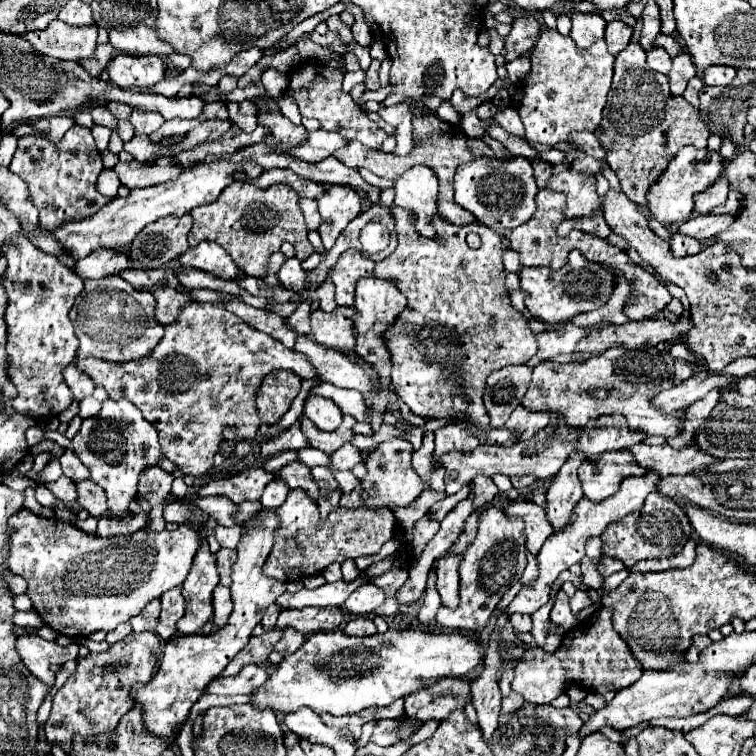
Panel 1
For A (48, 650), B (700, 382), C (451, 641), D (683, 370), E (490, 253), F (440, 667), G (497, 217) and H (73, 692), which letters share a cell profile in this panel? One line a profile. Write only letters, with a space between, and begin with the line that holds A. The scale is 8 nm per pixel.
A
B
C F
D
E
G
H

